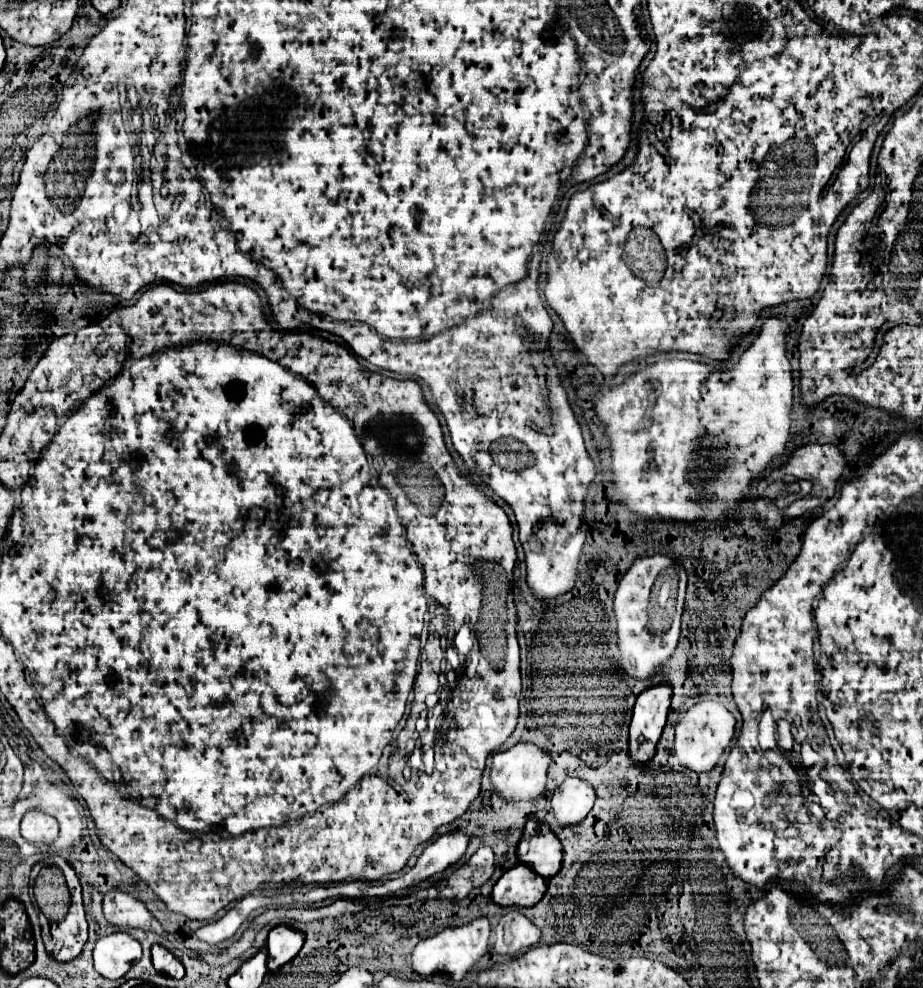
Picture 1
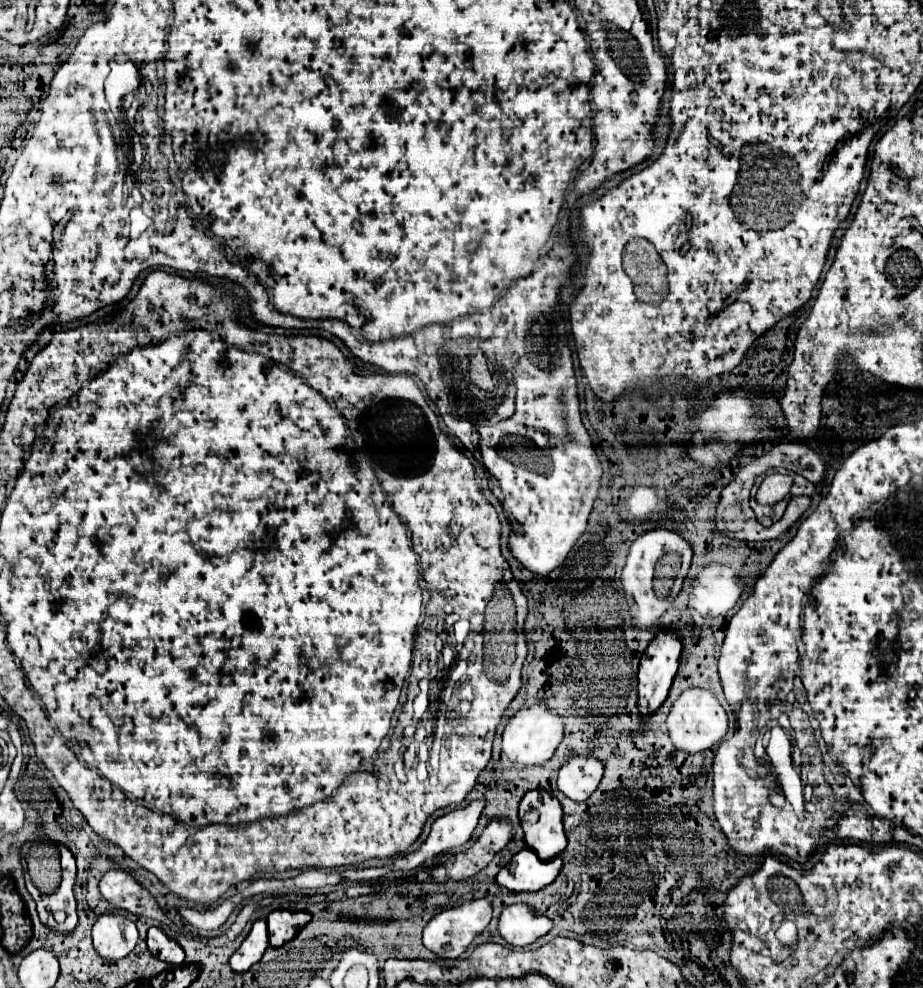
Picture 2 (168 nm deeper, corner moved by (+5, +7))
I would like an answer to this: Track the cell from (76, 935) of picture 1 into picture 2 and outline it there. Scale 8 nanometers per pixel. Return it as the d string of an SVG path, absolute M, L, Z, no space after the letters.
M58 844L58 848L60 848L60 857L62 857L62 882L52 894L42 894L35 887L28 874L26 859L22 858L21 863L26 888L34 898L40 920L52 930L72 932L74 926L78 924L76 898L74 898L74 892L72 892L74 878L76 878L76 860L64 844Z

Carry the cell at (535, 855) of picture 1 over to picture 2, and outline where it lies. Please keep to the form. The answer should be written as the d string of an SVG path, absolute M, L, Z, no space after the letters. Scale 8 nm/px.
M530 790L520 802L520 822L526 846L542 860L558 856L566 848L562 830L562 806L546 790Z

